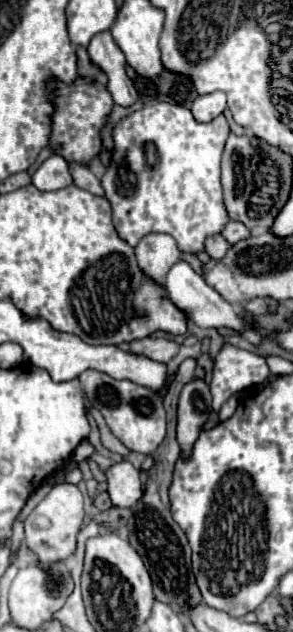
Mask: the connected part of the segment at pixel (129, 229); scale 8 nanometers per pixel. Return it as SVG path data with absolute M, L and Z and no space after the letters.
M176 103L146 105L120 119L120 123L112 129L112 161L100 179L120 237L130 245L136 245L148 233L168 233L176 239L180 251L192 255L204 251L204 239L220 233L230 219L222 203L220 185L220 155L228 133L230 129L224 115L218 115L210 123L198 123L190 109Z

